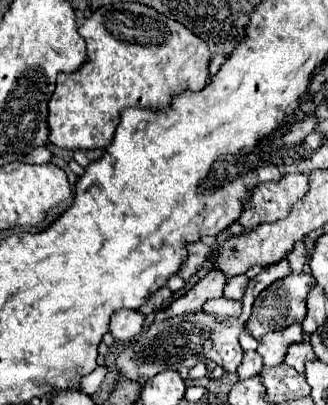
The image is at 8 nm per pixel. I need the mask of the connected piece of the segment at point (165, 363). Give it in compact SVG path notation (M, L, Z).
M286 258L286 260L280 260L280 264L274 264L272 268L264 268L256 278L252 278L242 300L242 316L238 320L228 320L224 324L218 324L212 316L206 316L204 312L196 312L196 314L182 314L176 318L150 324L140 332L140 336L128 342L124 352L116 358L116 366L120 374L130 380L144 382L162 370L180 372L180 370L188 370L188 364L198 364L206 360L214 360L218 366L224 368L224 372L236 372L242 360L242 348L238 344L238 336L244 330L244 324L252 312L252 304L256 296L274 280L284 278L288 274L292 274L292 270L288 268L288 258Z

